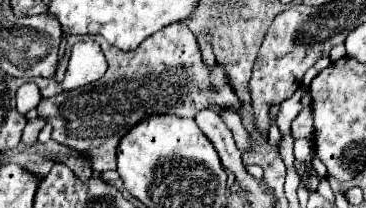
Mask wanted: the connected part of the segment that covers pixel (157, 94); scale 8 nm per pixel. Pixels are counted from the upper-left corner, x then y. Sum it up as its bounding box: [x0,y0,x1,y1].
[37,23,239,173]

